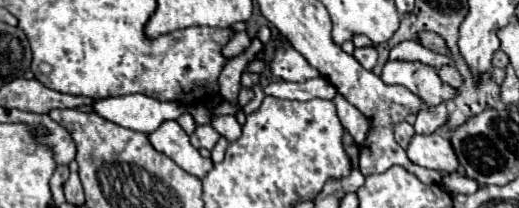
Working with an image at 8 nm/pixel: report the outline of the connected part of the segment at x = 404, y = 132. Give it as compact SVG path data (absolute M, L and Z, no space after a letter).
M406 120L394 124L394 138L402 148L406 148L406 142L410 142L412 136L414 136L414 128Z

